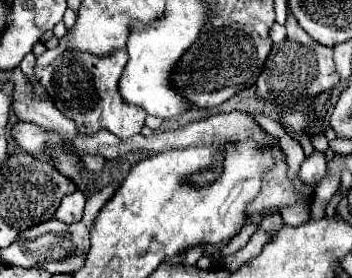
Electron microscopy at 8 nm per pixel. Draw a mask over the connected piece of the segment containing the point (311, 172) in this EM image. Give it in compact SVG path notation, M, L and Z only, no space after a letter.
M314 151L310 157L306 157L298 171L300 181L308 187L316 187L324 175L326 175L326 159L324 153L320 151Z

